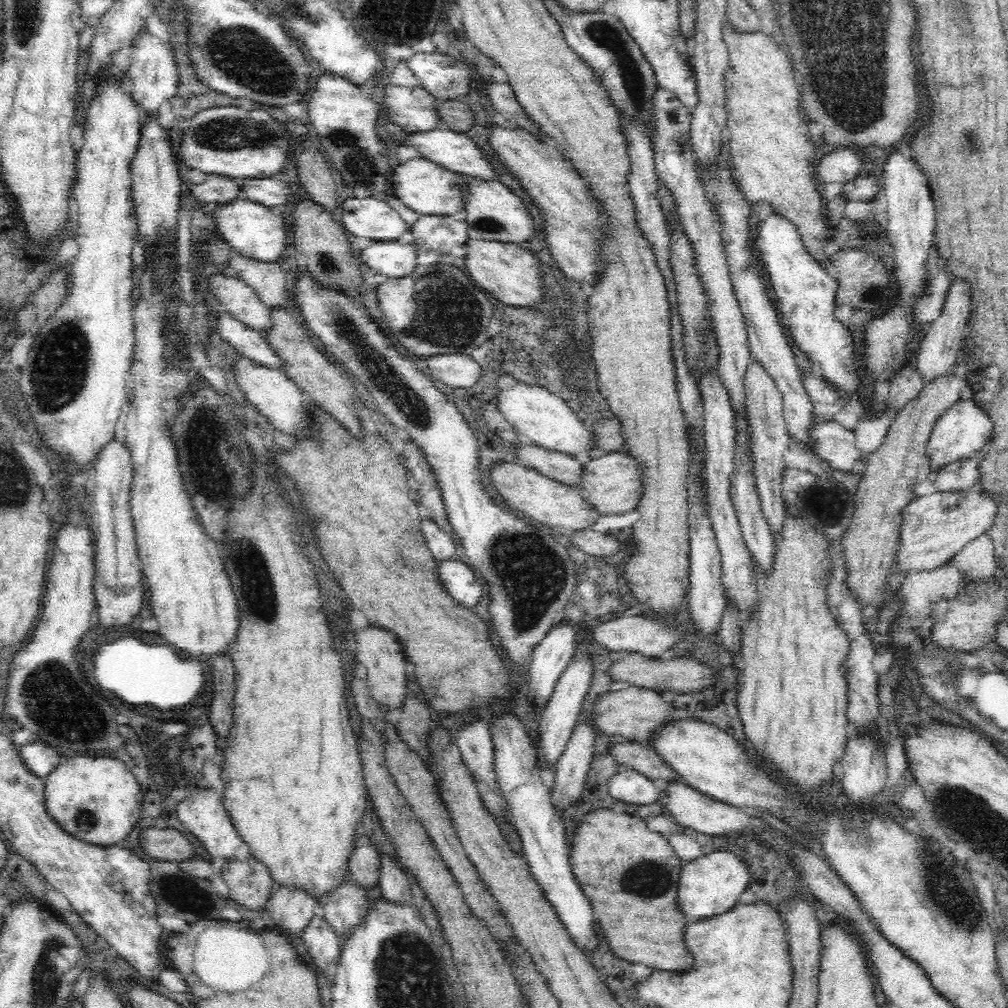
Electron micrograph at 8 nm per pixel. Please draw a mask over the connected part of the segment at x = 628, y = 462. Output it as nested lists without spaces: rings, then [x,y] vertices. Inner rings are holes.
[[[611,452],[582,465],[582,478],[577,489],[599,516],[616,516],[636,509],[642,494],[642,473],[638,461],[626,452]]]

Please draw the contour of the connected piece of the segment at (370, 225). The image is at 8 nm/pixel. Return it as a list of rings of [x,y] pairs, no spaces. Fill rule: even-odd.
[[[351,196],[342,202],[339,209],[342,228],[351,238],[396,241],[408,229],[396,210],[376,199]]]

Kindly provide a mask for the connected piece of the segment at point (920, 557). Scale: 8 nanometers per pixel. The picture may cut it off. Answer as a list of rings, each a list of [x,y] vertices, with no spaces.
[[[979,481],[967,491],[936,491],[917,498],[902,510],[900,545],[892,560],[892,564],[896,564],[895,570],[907,576],[934,570],[958,554],[966,544],[986,533],[996,514],[996,501],[981,490]]]

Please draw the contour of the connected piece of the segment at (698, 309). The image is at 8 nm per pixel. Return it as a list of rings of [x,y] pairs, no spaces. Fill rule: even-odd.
[[[672,196],[672,210],[670,210],[670,218],[666,220],[666,230],[668,230],[668,265],[670,265],[670,273],[674,279],[674,289],[676,289],[676,309],[681,319],[680,347],[684,351],[684,361],[686,367],[692,375],[692,379],[696,381],[696,385],[701,385],[701,380],[706,376],[718,375],[718,365],[721,352],[718,348],[718,337],[716,327],[714,327],[714,319],[712,319],[710,299],[705,291],[699,270],[697,258],[691,245],[691,240],[683,229],[683,224],[679,220],[679,206]]]

